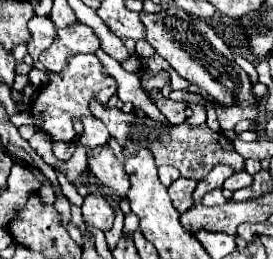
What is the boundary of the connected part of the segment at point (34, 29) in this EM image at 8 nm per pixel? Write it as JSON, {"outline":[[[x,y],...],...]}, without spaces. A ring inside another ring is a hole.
{"outline":[[[31,18],[27,24],[31,38],[27,40],[27,50],[31,54],[31,58],[35,60],[35,68],[43,70],[43,66],[39,64],[39,54],[43,52],[43,46],[49,46],[55,40],[55,24],[49,18]]]}

